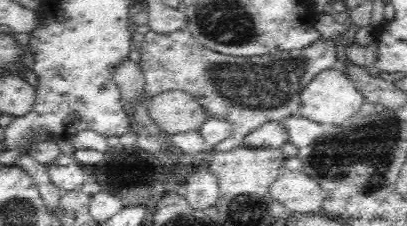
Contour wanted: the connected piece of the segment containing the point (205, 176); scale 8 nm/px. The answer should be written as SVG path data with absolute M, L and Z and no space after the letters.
M204 164L193 171L185 183L184 196L195 209L207 209L210 205L216 204L219 199L218 178Z

